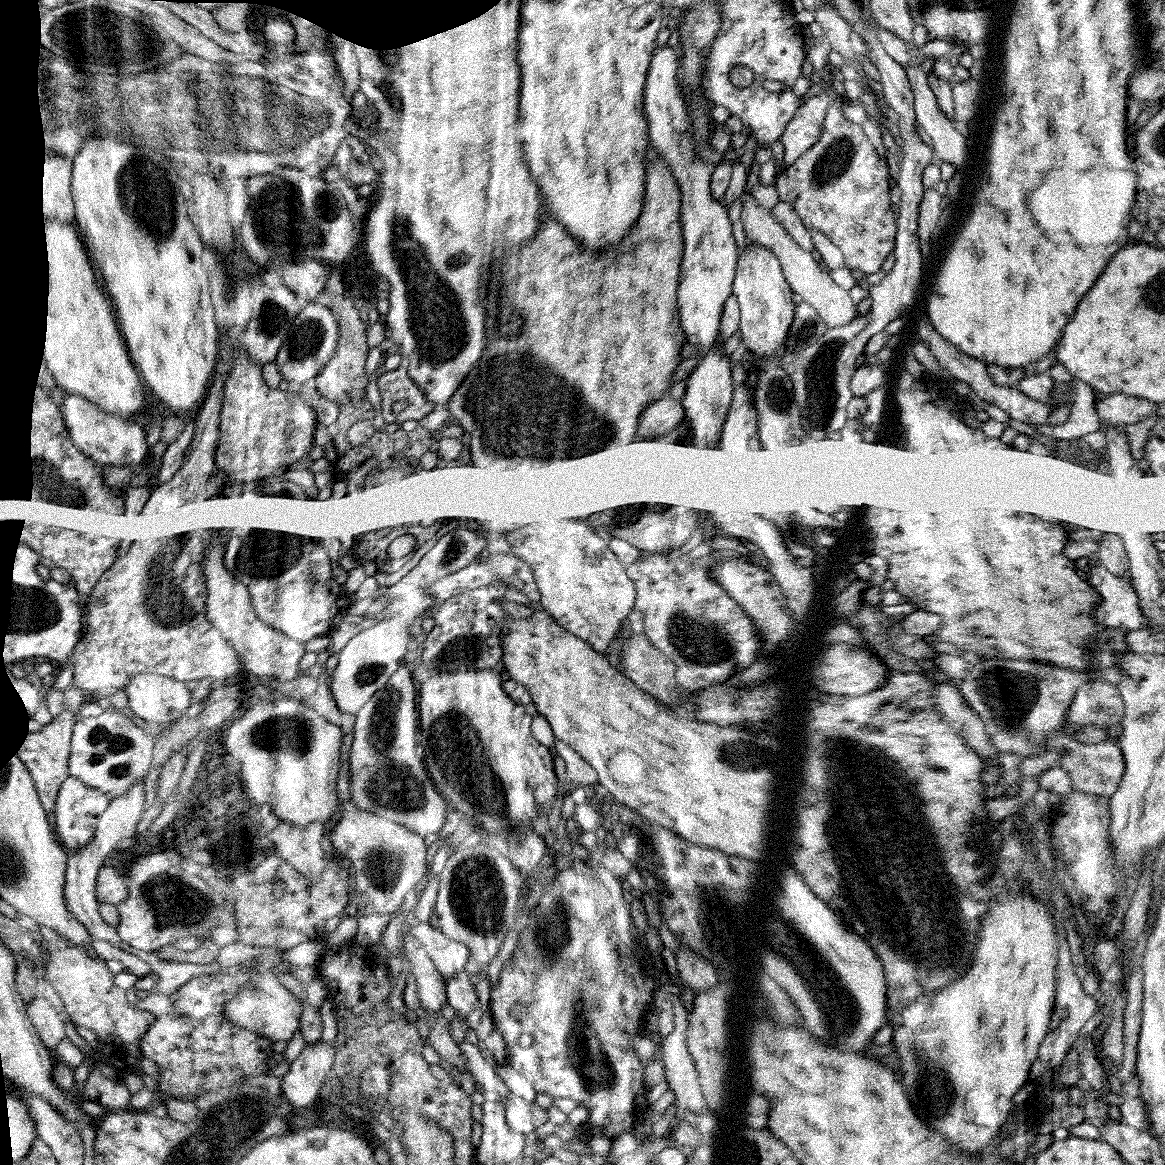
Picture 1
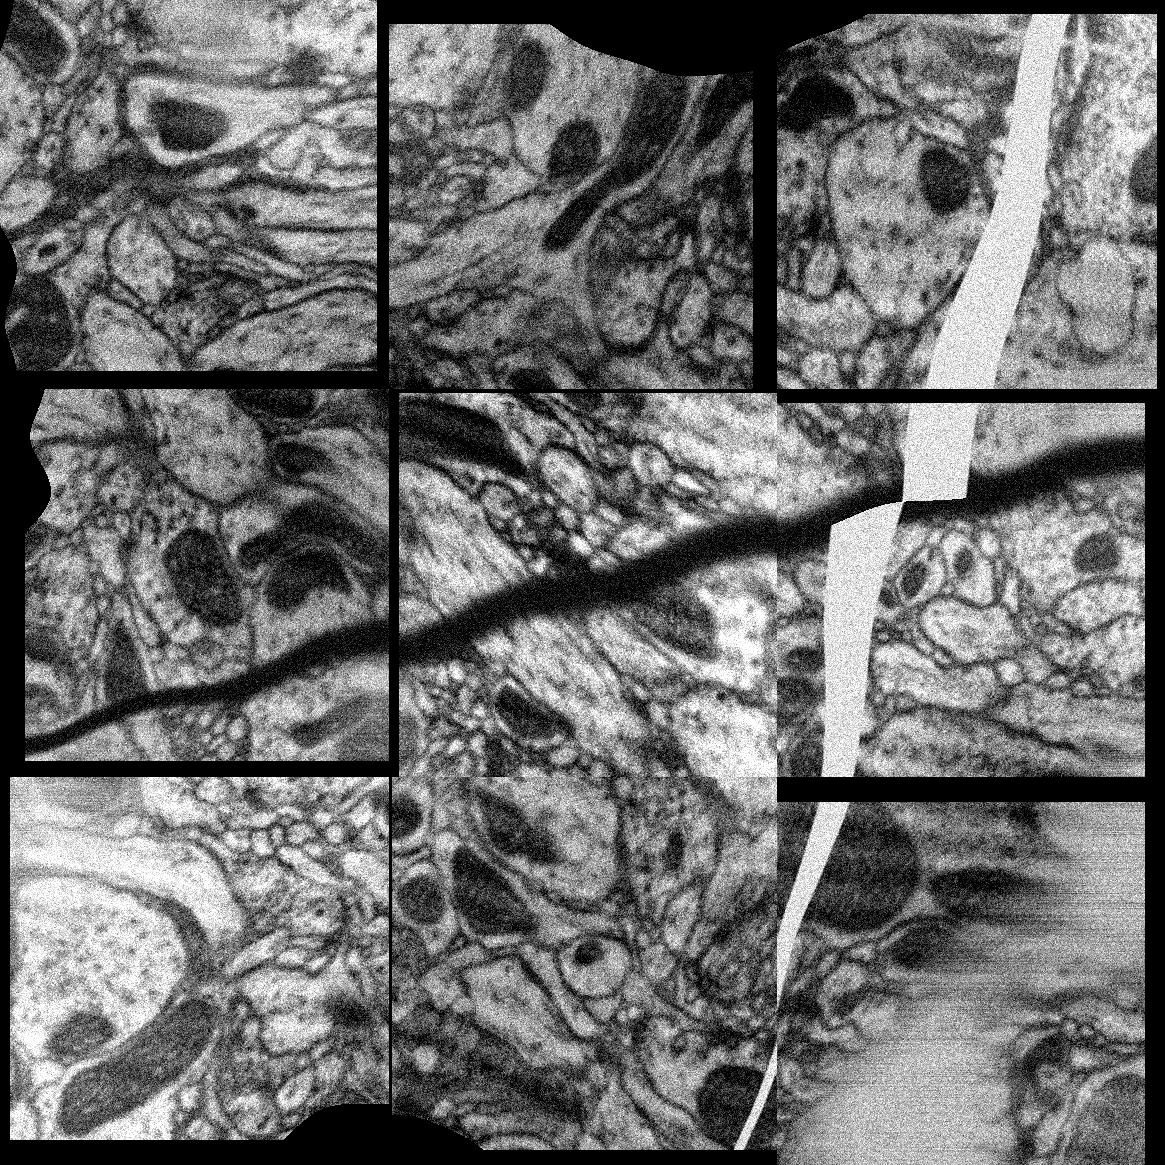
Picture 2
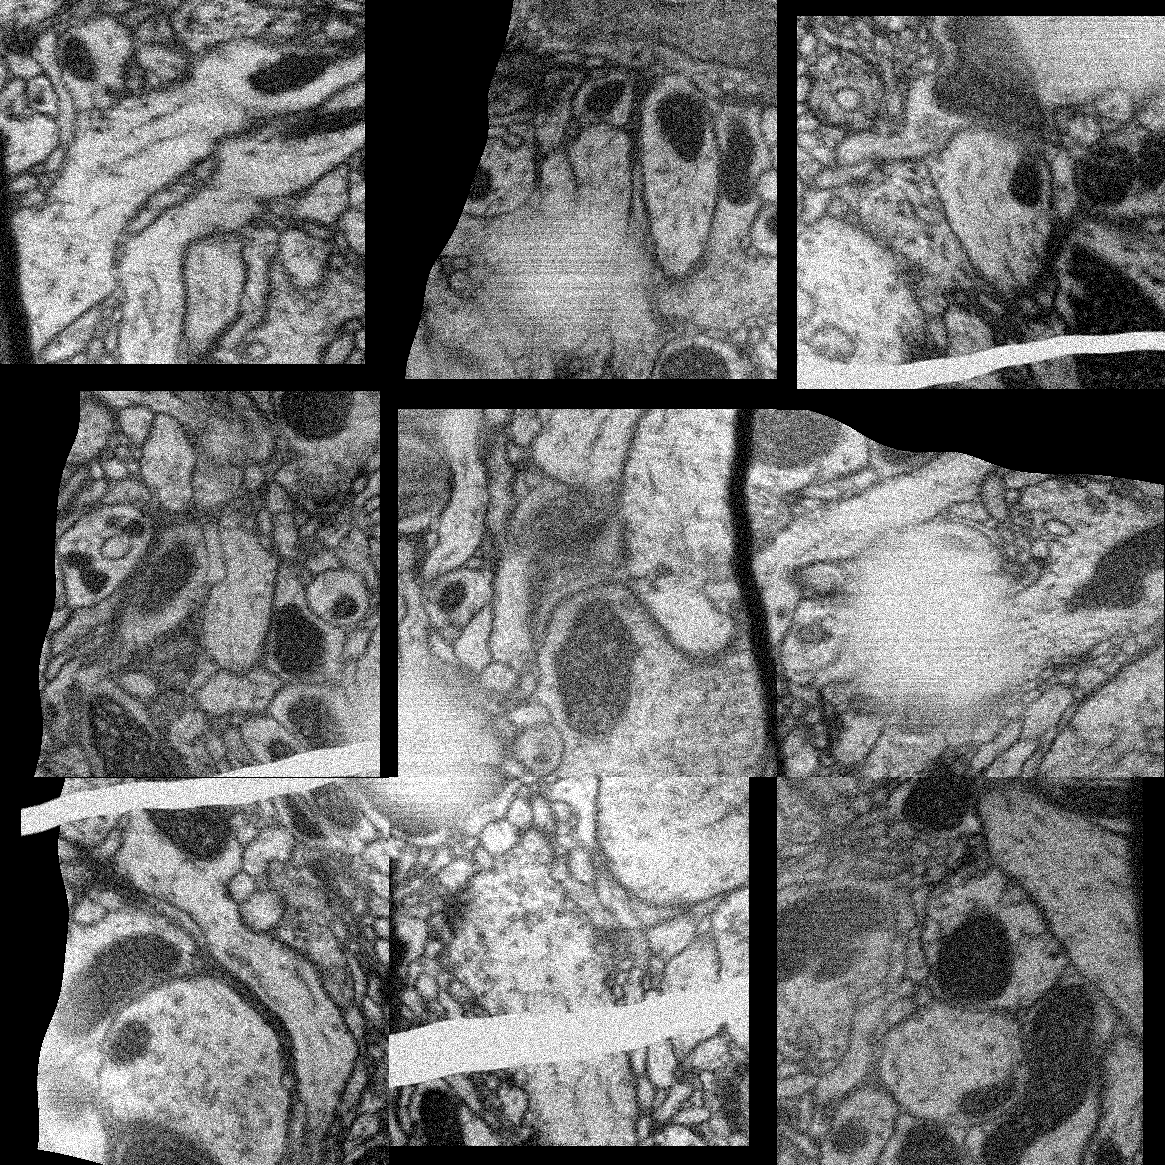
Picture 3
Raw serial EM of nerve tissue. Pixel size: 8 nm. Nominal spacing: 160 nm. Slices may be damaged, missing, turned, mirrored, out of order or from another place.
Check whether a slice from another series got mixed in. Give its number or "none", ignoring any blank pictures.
none

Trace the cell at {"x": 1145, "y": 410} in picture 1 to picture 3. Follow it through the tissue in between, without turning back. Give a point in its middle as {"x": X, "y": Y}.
{"x": 713, "y": 1053}

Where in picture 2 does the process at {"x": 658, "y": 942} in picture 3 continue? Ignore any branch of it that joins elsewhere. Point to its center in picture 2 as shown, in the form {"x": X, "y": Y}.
{"x": 872, "y": 363}

